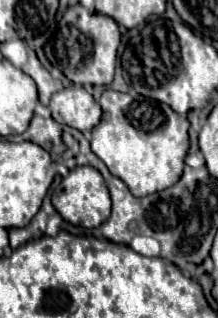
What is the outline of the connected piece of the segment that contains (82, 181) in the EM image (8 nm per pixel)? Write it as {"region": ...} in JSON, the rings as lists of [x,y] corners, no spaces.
{"region":[[[90,165],[74,167],[70,171],[70,175],[64,177],[62,183],[54,189],[52,205],[62,215],[62,219],[72,223],[72,225],[100,227],[110,215],[110,193],[108,193],[108,189],[104,185],[102,175],[94,167],[90,167]]]}

